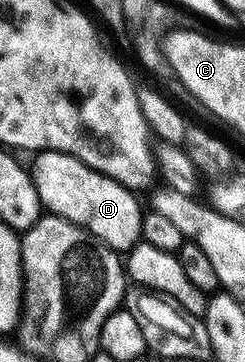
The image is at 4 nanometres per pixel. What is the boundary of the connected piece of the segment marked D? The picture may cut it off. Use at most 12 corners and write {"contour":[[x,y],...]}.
{"contour":[[39,152],[46,213],[118,254],[141,240],[134,189],[62,152]]}

